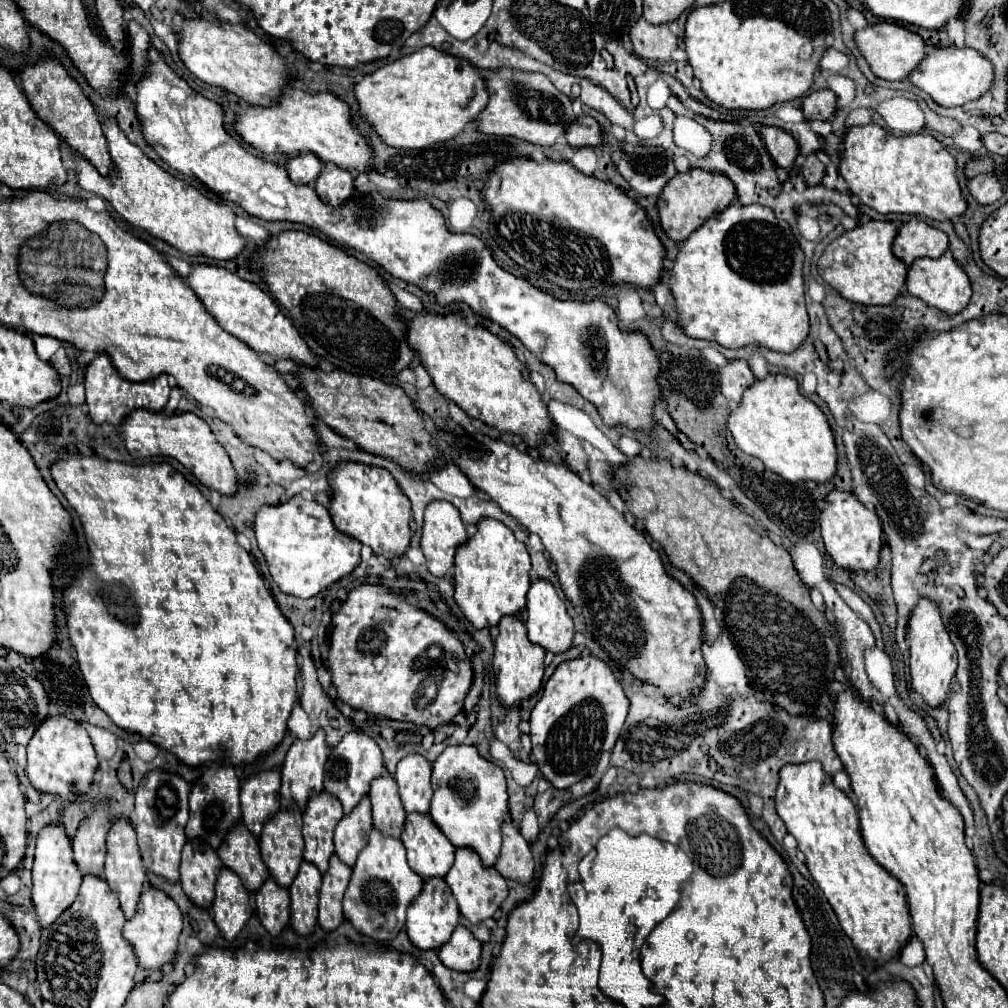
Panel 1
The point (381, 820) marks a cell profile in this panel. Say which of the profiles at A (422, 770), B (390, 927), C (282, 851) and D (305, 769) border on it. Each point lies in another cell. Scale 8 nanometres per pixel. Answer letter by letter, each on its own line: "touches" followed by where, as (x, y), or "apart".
A: touches (398, 795)
B: touches (385, 835)
C: apart
D: apart

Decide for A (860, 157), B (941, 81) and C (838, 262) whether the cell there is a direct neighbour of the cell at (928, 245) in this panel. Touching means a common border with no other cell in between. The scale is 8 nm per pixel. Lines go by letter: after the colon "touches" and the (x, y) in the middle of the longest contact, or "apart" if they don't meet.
A: touches (920, 217)
B: apart
C: touches (892, 249)

